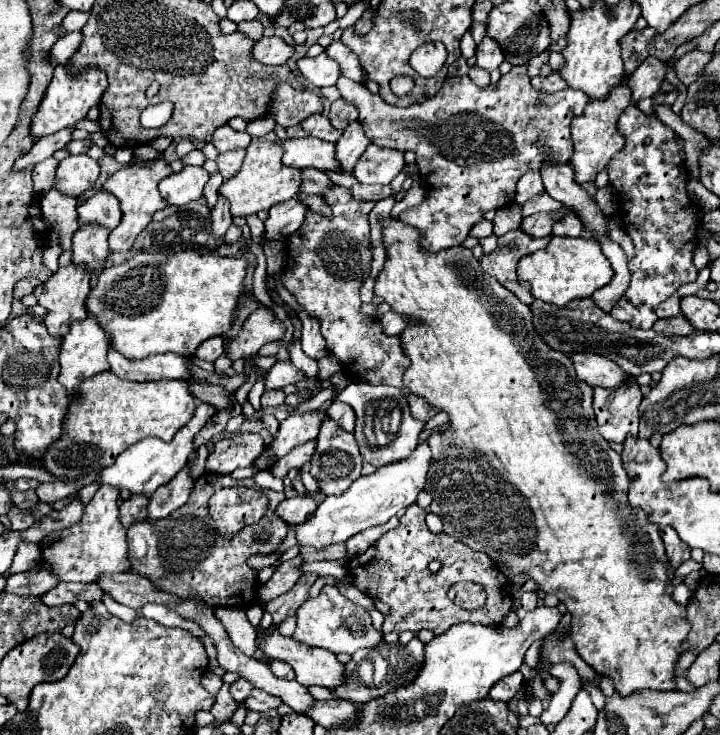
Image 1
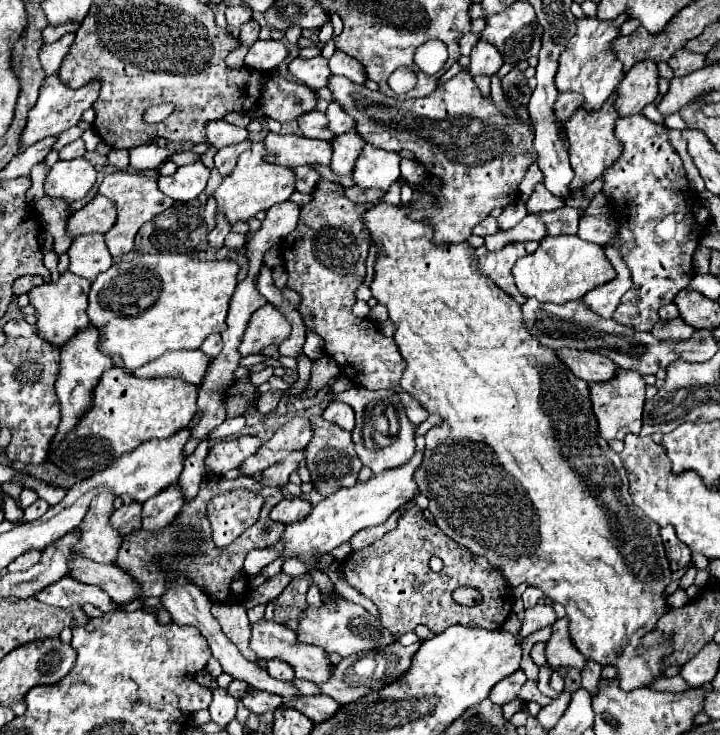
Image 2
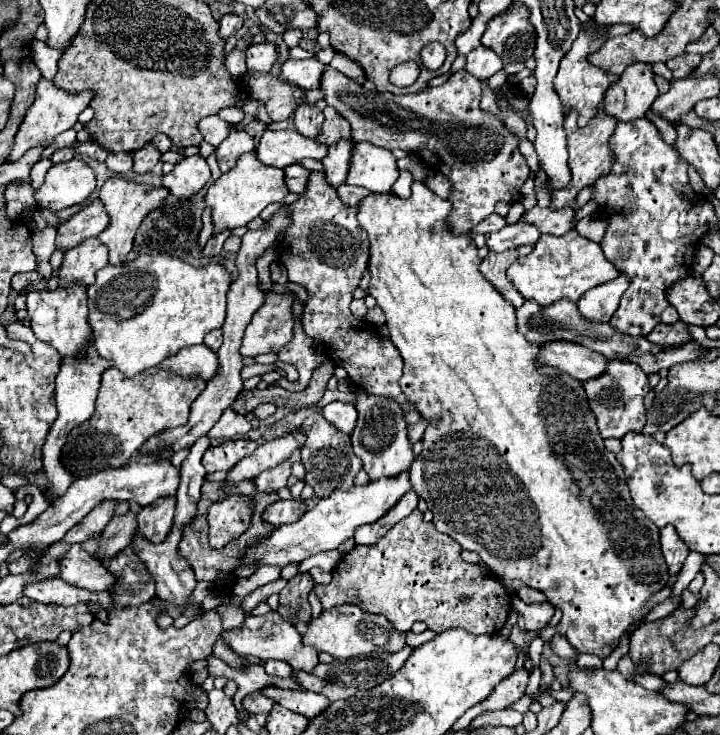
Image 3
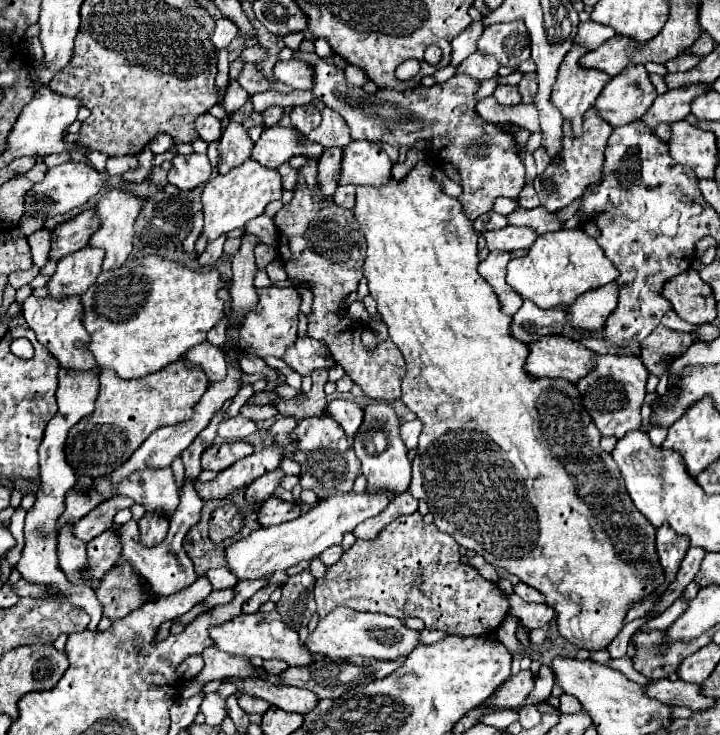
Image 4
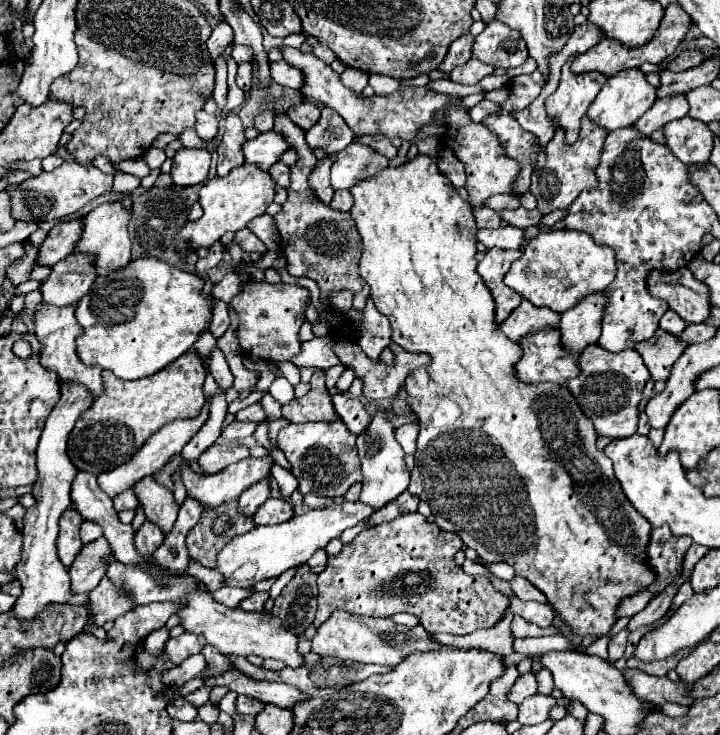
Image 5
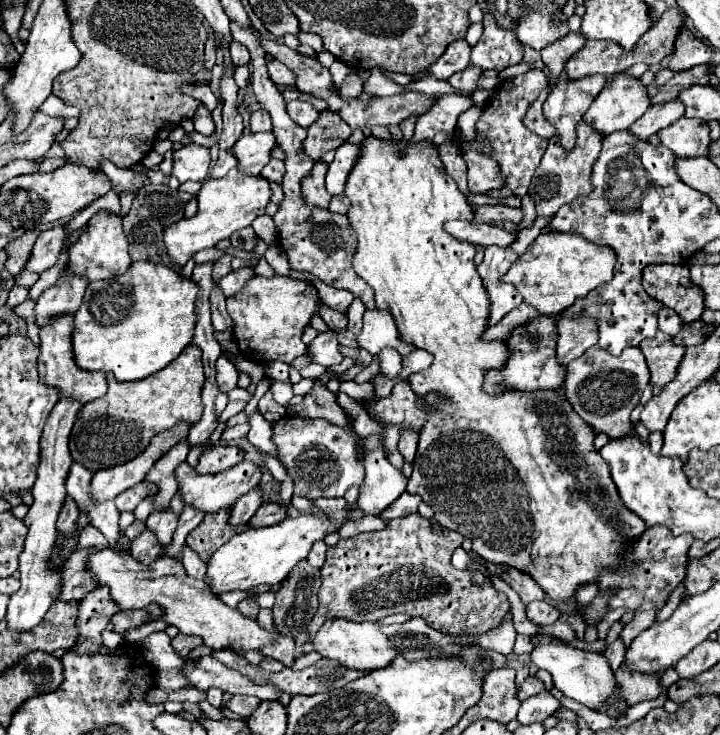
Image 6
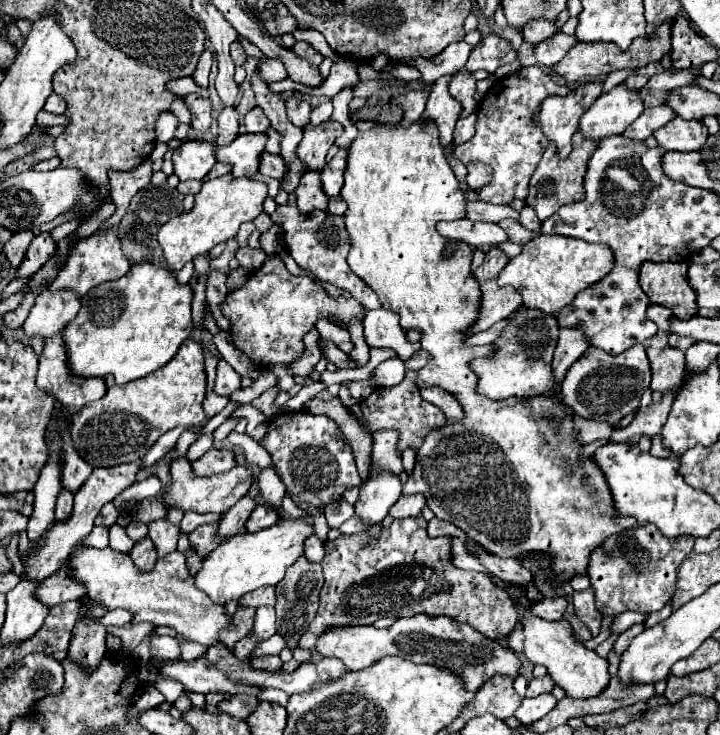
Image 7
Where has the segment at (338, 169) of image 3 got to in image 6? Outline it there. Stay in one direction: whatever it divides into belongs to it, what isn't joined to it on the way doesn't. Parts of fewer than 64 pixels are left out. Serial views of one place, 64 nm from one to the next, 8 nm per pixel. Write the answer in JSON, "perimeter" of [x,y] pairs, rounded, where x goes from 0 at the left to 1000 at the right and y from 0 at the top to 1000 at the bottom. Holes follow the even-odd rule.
{"perimeter":[[[442,220],[442,223],[436,223],[433,234],[419,245],[419,269],[422,269],[425,278],[442,280],[442,283],[456,283],[461,267],[450,256],[453,231],[456,231],[456,223]]]}

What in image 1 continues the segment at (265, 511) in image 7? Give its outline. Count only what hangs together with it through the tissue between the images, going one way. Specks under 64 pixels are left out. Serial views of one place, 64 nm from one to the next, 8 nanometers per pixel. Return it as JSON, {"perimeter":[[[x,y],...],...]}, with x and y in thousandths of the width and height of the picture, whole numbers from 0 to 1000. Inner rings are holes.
{"perimeter":[[[419,672],[419,675],[392,680],[383,691],[383,702],[389,702],[397,713],[408,716],[428,707],[436,699],[436,694],[439,694],[439,683],[431,675]]]}

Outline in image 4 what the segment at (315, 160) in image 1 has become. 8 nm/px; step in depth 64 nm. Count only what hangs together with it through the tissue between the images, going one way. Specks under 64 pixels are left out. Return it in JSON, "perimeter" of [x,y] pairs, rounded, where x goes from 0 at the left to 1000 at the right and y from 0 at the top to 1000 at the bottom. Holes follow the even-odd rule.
{"perimeter":[[[378,171],[369,174],[361,190],[353,196],[347,215],[361,220],[367,229],[386,229],[400,215],[419,210],[428,215],[444,215],[450,201],[444,196],[428,193],[422,185],[414,188],[408,174]]]}

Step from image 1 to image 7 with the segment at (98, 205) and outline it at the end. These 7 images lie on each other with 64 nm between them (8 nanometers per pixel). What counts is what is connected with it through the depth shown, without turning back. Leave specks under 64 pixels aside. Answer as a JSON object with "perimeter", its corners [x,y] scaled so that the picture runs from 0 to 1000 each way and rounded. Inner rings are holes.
{"perimeter":[[[64,316],[53,318],[36,343],[36,354],[31,354],[31,359],[25,362],[22,378],[36,378],[50,373],[64,359],[64,354],[75,346],[75,340],[78,340],[78,329]]]}

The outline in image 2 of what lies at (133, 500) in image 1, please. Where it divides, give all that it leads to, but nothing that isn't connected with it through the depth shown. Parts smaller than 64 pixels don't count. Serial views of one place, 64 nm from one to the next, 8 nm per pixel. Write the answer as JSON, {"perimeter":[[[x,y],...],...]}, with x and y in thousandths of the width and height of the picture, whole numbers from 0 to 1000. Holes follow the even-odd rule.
{"perimeter":[[[183,683],[181,688],[169,688],[167,694],[158,694],[158,699],[153,702],[156,718],[161,718],[169,732],[189,724],[197,713],[194,710],[194,694],[197,694],[197,686],[192,686],[192,683]]]}

